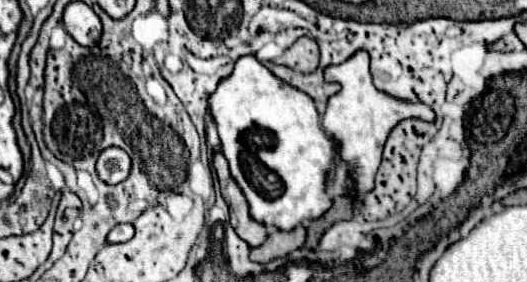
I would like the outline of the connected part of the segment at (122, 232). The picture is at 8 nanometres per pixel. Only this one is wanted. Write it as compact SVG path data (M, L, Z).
M115 225L109 235L107 235L107 243L115 245L115 243L127 243L133 237L133 227L131 225Z

